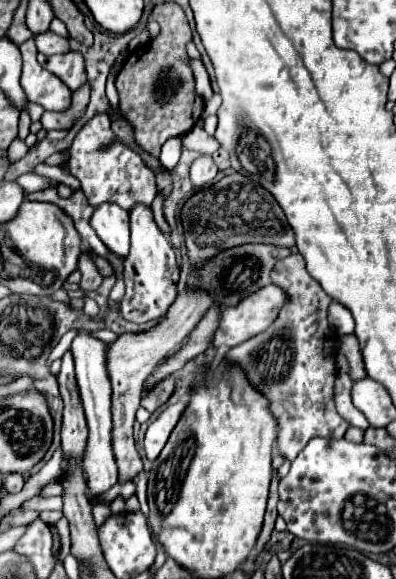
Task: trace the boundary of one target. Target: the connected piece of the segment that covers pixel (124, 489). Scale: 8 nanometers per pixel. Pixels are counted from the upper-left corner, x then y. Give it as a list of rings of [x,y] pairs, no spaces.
[[[127,482],[125,484],[117,483],[115,488],[109,492],[109,494],[105,494],[105,500],[109,502],[109,500],[113,500],[115,496],[123,496],[123,498],[128,499],[132,495],[136,493],[136,486],[133,482]]]

